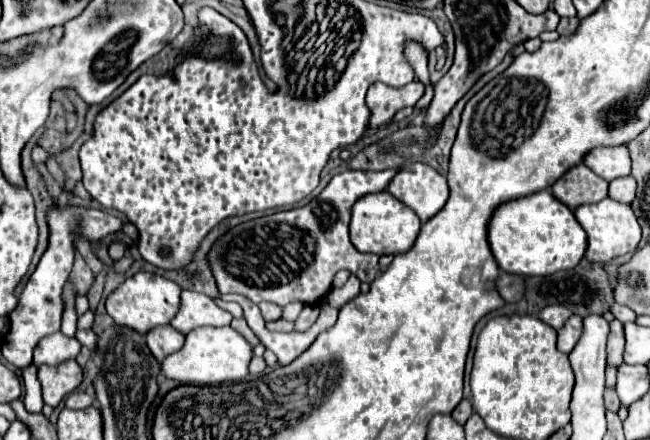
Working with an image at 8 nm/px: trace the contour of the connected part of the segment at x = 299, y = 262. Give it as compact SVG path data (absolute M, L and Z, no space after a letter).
M394 168L382 172L342 172L306 206L238 224L214 244L208 256L214 278L234 280L234 294L244 294L252 302L268 300L278 306L286 306L288 302L302 302L308 306L320 304L332 288L334 274L344 268L370 284L380 272L379 256L362 254L352 246L346 232L350 208L358 198L386 190L394 174Z

